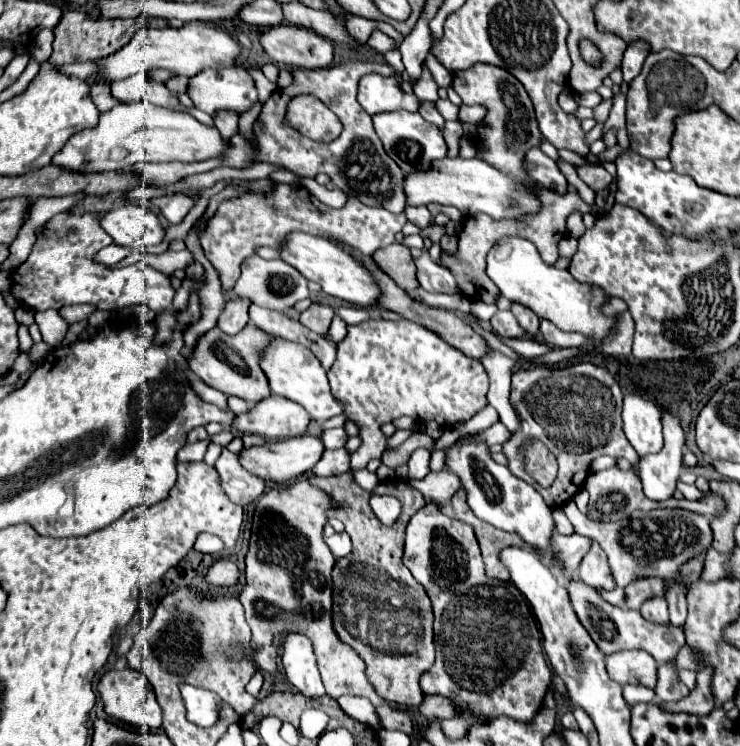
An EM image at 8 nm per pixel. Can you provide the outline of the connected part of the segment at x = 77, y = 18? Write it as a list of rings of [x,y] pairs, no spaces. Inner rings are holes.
[[[67,12],[61,22],[55,26],[53,54],[51,64],[71,64],[71,62],[87,62],[107,56],[121,48],[131,36],[139,30],[139,18],[93,18],[83,12]]]

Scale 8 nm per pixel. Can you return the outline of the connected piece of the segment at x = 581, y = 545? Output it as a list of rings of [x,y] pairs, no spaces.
[[[579,534],[551,536],[551,554],[555,554],[557,566],[565,578],[571,578],[577,572],[579,562],[587,554],[587,544],[591,544],[591,540]]]

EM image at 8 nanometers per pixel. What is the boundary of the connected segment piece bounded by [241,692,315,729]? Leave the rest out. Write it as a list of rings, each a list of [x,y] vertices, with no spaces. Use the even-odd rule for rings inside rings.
[[[273,692],[263,700],[257,700],[253,710],[241,718],[243,729],[251,729],[264,716],[277,716],[281,722],[291,722],[293,726],[299,724],[299,718],[307,706],[315,704],[315,700],[307,700],[303,694],[293,692]],[[259,714],[261,717],[258,717]],[[247,718],[247,720],[245,720]]]

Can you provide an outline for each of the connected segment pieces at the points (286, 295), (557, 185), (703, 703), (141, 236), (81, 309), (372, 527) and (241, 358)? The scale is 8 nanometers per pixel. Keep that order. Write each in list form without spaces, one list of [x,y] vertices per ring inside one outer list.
[[[251,256],[251,260],[245,260],[241,264],[241,274],[235,282],[235,296],[243,296],[263,308],[271,310],[289,310],[295,302],[309,298],[307,280],[287,262],[283,260],[265,260],[261,256]]]
[[[531,148],[527,152],[523,166],[529,172],[529,176],[535,182],[539,182],[543,188],[557,192],[557,194],[567,194],[569,184],[567,184],[565,176],[561,174],[559,166],[547,154],[543,154],[539,148]]]
[[[705,666],[701,672],[697,672],[697,686],[691,690],[691,694],[675,704],[663,704],[663,708],[671,712],[695,712],[699,716],[711,712],[715,708],[715,696],[711,690],[711,678],[713,678],[713,668]]]
[[[135,204],[107,212],[101,220],[101,228],[115,240],[115,244],[129,248],[153,246],[165,236],[159,218]]]
[[[77,304],[77,306],[67,306],[67,308],[61,308],[59,314],[69,322],[69,324],[75,324],[79,320],[85,320],[89,314],[93,314],[97,308],[91,306],[91,304]]]
[[[351,472],[329,478],[309,476],[309,480],[343,504],[341,508],[331,510],[329,516],[339,518],[345,524],[345,532],[353,542],[351,554],[337,558],[333,566],[333,630],[341,642],[349,644],[363,658],[367,680],[379,696],[397,706],[417,708],[423,702],[419,676],[427,672],[435,660],[433,612],[423,586],[403,566],[401,558],[405,526],[423,506],[423,496],[397,478],[379,482],[373,490],[375,494],[397,496],[403,504],[397,522],[393,526],[383,526],[369,506],[371,494],[353,480]]]
[[[247,324],[239,332],[239,336],[223,336],[219,328],[213,328],[197,342],[193,350],[193,358],[189,360],[191,370],[211,388],[223,394],[239,396],[249,404],[257,404],[259,400],[271,394],[267,378],[263,376],[263,370],[259,368],[259,348],[263,348],[267,340],[271,340],[271,336],[253,324]]]

